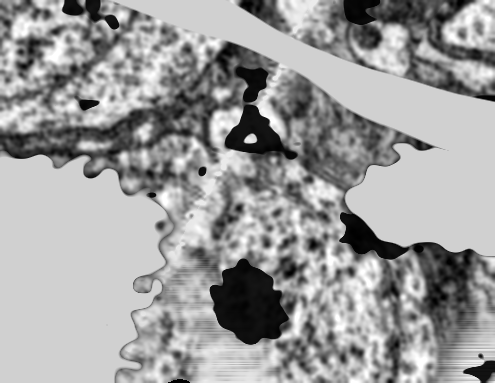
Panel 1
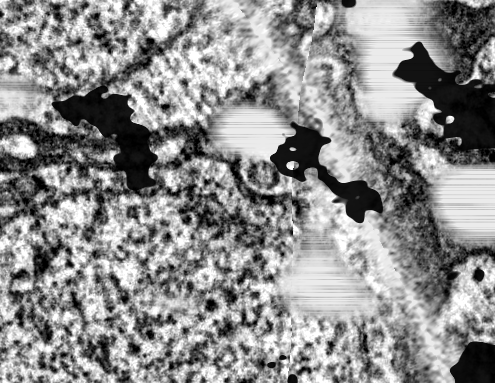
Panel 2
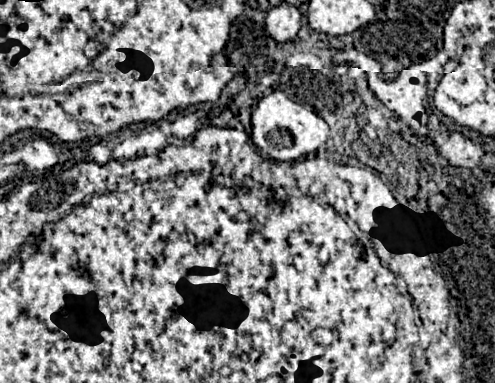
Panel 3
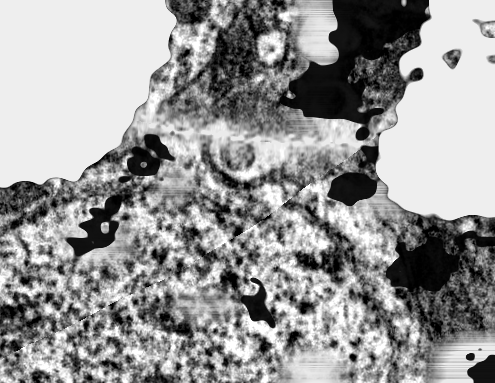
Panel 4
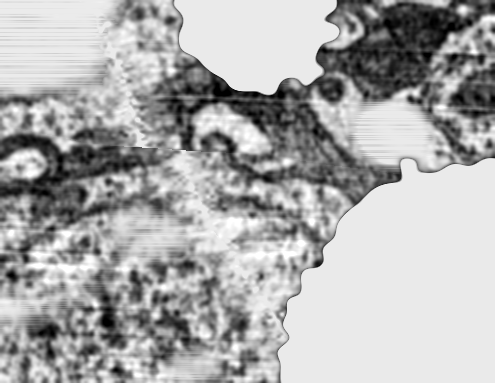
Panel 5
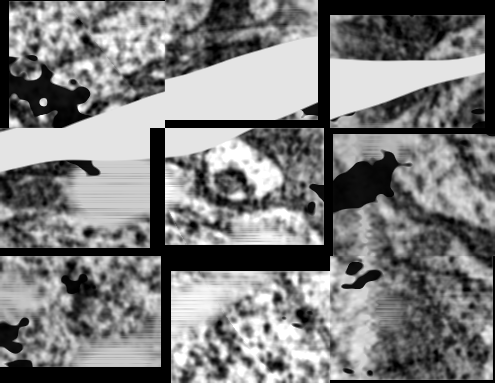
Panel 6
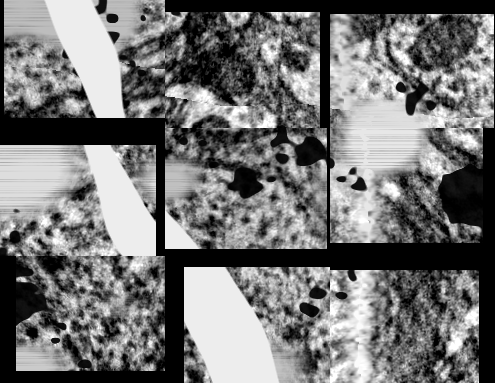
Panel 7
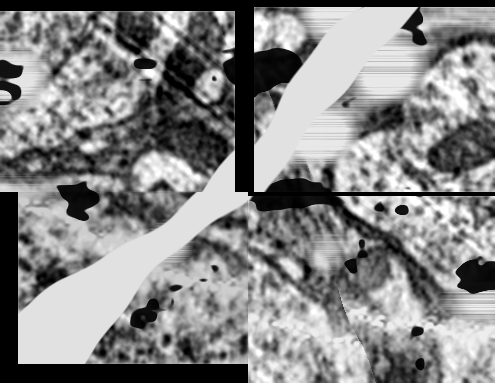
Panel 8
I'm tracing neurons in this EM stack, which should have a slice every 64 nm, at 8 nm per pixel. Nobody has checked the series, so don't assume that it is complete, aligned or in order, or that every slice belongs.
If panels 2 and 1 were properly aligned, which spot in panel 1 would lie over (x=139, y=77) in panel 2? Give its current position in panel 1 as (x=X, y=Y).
(x=92, y=73)

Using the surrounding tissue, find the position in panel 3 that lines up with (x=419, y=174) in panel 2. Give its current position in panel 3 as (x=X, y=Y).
(x=455, y=154)

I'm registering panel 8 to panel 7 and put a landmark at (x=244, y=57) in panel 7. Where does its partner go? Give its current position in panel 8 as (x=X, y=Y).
(x=219, y=134)

